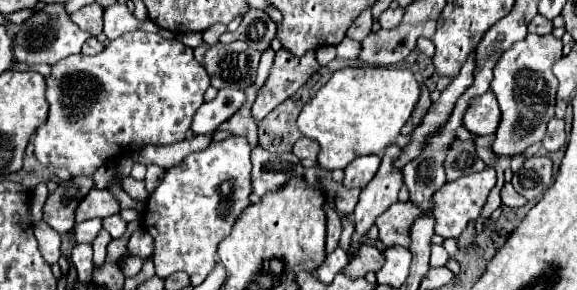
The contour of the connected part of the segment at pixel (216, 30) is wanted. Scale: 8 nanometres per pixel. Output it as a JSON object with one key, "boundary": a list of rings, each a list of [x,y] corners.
{"boundary":[[[217,23],[217,25],[209,27],[207,31],[203,31],[203,41],[205,41],[205,43],[215,45],[215,43],[219,41],[219,37],[221,37],[225,31],[227,31],[227,27],[225,27],[225,25],[221,25],[221,23]]]}

